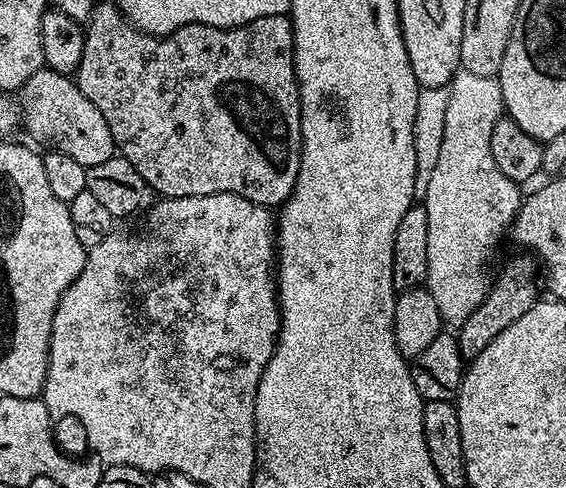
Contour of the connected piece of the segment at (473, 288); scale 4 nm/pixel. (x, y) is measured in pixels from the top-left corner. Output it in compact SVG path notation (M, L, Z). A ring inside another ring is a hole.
M458 71L447 86L449 90L449 99L447 101L447 115L444 116L443 143L440 144L439 159L436 160L435 169L431 171L429 180L427 181L427 189L423 196L423 204L427 211L427 275L425 276L424 288L429 290L429 294L435 299L435 304L439 306L439 315L442 322L460 323L466 321L473 311L485 299L485 294L489 292L491 284L490 274L485 274L485 268L489 265L489 260L493 257L493 248L501 241L501 236L506 233L512 221L517 218L517 213L521 209L521 201L523 192L522 186L507 179L507 175L503 175L503 171L499 171L499 166L495 164L495 158L491 156L491 130L495 127L495 123L499 123L499 119L505 113L505 100L503 99L503 91L501 90L501 82L497 77L488 77L487 75L471 75L464 71Z

